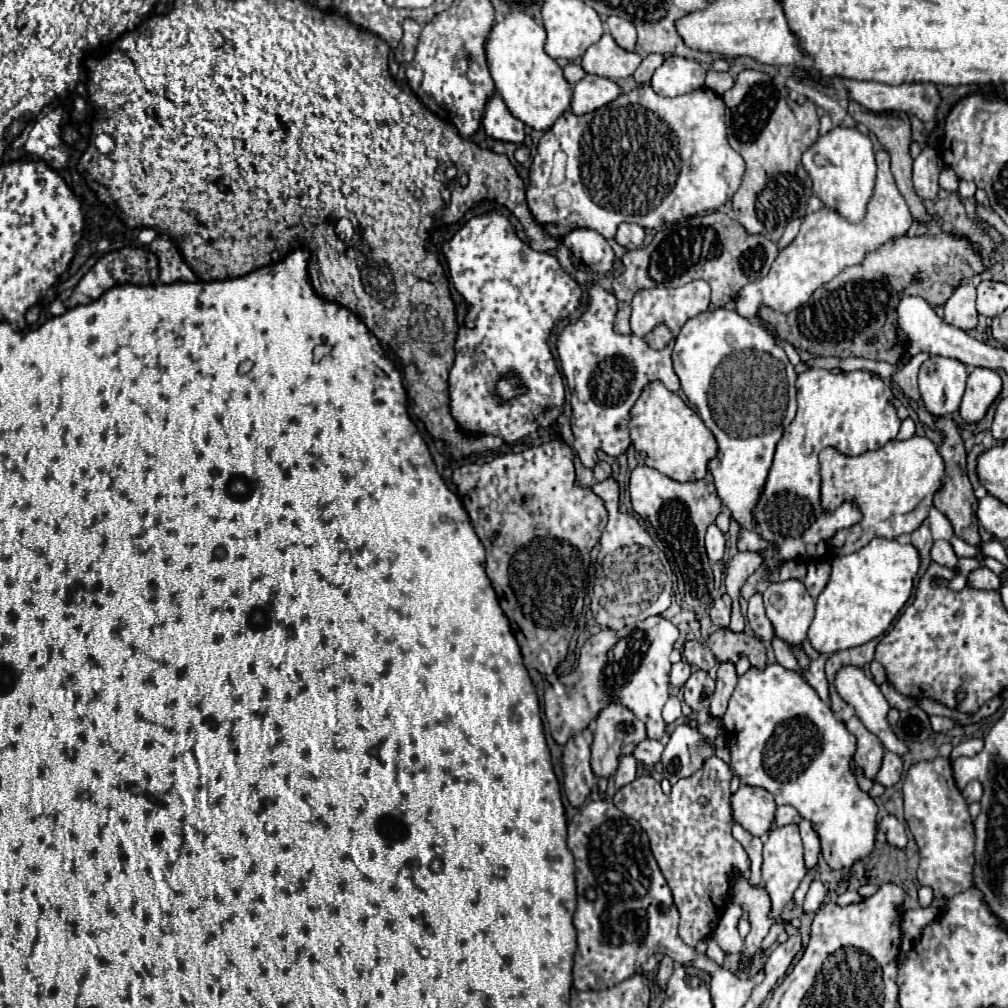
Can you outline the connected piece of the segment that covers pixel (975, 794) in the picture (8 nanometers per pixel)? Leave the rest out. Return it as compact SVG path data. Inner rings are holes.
M970 782L970 784L962 790L962 796L964 796L964 800L966 800L968 804L978 802L980 796L982 796L982 784L978 784L978 782Z

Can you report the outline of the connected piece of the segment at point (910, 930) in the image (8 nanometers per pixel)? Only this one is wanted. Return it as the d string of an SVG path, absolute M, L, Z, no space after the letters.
M936 898L930 908L906 910L902 916L902 950L910 950L918 940L926 924L930 924L942 910L944 900Z

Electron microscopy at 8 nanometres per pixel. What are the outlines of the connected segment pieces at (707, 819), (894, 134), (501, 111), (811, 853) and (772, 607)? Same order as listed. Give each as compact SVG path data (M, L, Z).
M710 756L692 776L672 784L670 794L664 794L660 782L652 776L638 776L614 794L616 808L638 820L648 834L652 854L680 912L678 934L692 948L716 930L728 906L726 900L734 886L734 872L744 878L750 876L750 858L730 832L730 780L732 772L728 764Z
M850 102L848 104L848 112L854 116L856 122L862 122L876 138L878 142L886 148L886 152L890 154L890 160L892 160L892 172L894 172L894 178L896 178L896 184L898 184L898 190L900 194L906 198L908 206L910 206L910 212L912 212L912 218L916 222L920 222L922 226L928 226L932 222L932 216L926 212L924 204L922 204L922 198L916 196L914 188L912 188L912 156L910 156L910 142L912 142L912 130L910 130L910 118L894 118L890 114L874 114L870 110L866 110L864 106L860 106L858 102Z
M498 94L492 96L492 100L486 104L482 126L488 136L492 136L494 140L502 140L502 142L522 144L526 136L524 122L520 122L516 116L510 114L510 110L506 108L504 100Z
M808 820L800 822L800 836L804 842L804 862L806 868L812 870L818 864L818 856L820 856L820 840L812 828L812 824Z
M798 578L786 582L772 582L764 590L764 606L776 636L790 644L800 644L806 638L810 622L814 620L814 598Z

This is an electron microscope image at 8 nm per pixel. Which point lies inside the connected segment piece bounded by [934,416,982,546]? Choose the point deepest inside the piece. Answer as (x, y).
(956, 499)

